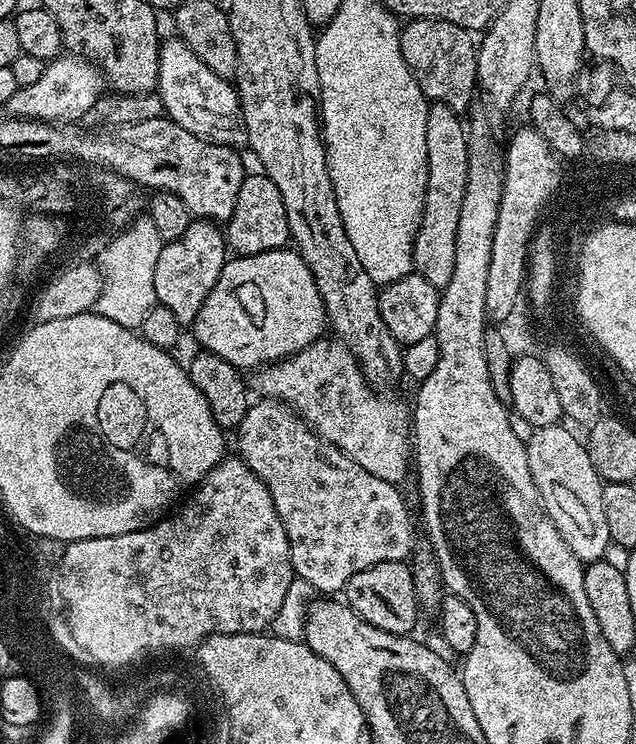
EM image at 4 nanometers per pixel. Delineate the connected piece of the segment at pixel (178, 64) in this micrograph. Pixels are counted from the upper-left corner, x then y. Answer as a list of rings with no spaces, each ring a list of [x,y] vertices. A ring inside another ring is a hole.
[[[179,38],[165,39],[160,46],[160,69],[158,70],[158,95],[167,119],[173,120],[182,130],[190,130],[203,140],[212,144],[225,144],[228,148],[236,148],[238,142],[245,139],[244,115],[240,109],[240,96],[236,93],[232,80],[224,80],[214,70],[186,46]]]

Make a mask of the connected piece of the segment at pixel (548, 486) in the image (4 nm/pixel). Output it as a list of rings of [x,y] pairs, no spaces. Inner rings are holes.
[[[563,423],[551,424],[533,431],[527,440],[526,458],[530,464],[530,478],[540,495],[544,513],[551,520],[570,548],[581,562],[599,560],[610,548],[612,539],[606,526],[606,510],[602,510],[601,481],[585,441],[571,432],[571,427],[564,428]]]

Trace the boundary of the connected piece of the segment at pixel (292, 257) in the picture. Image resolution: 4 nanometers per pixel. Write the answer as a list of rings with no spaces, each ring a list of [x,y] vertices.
[[[285,246],[262,254],[229,259],[222,274],[218,274],[218,282],[214,282],[214,290],[206,294],[202,310],[198,310],[194,331],[203,351],[218,354],[218,358],[226,358],[226,362],[241,370],[259,370],[265,364],[274,364],[277,360],[298,354],[298,350],[321,339],[325,335],[327,322],[322,294],[318,294],[318,286],[314,286],[310,266],[306,266],[299,252]]]

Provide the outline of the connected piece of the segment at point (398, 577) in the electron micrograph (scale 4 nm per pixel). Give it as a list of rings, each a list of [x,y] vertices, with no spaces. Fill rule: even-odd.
[[[402,560],[378,562],[378,566],[358,570],[358,574],[346,582],[342,596],[367,624],[399,636],[407,636],[413,631],[411,628],[416,624],[416,615],[422,612],[411,567]]]

